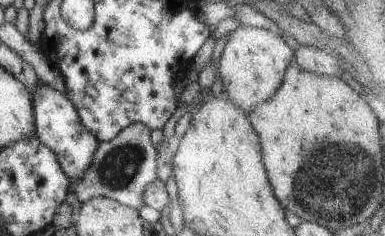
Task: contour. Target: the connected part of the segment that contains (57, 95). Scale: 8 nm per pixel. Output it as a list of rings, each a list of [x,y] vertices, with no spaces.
[[[43,83],[28,92],[32,97],[34,135],[56,155],[65,175],[76,180],[87,169],[97,149],[98,139],[81,123],[75,106],[65,94]]]

